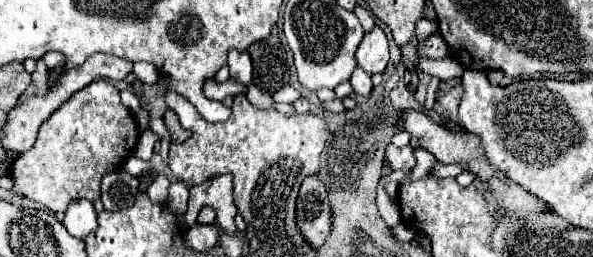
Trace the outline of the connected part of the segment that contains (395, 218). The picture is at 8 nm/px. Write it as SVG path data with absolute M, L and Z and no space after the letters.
M382 178L380 179L377 186L376 203L381 217L389 227L394 227L402 223L402 215L400 213L400 209L388 198L382 182Z

